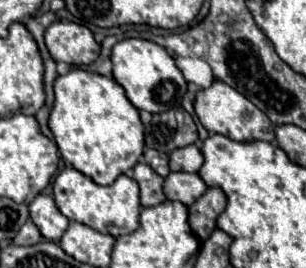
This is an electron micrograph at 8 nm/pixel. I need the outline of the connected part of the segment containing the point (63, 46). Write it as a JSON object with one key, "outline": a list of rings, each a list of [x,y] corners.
{"outline":[[[55,21],[45,31],[45,45],[55,61],[69,65],[89,65],[99,55],[99,43],[85,25]]]}

